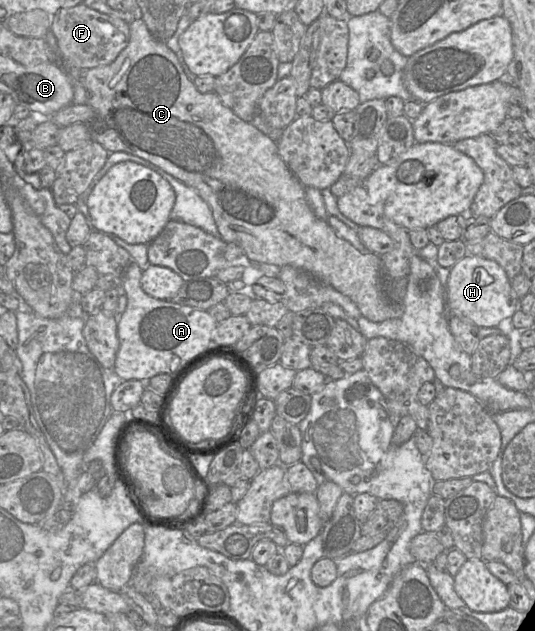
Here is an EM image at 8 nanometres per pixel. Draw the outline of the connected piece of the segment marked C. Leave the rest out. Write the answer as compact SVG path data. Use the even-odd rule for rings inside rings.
M141 18L129 24L130 39L127 47L110 64L98 68L84 70L79 73L79 80L88 92L89 105L95 112L95 117L88 124L91 140L99 143L109 153L126 152L143 158L158 166L166 173L193 188L198 195L209 205L219 235L222 240L238 245L247 257L248 262L256 264L274 264L279 267L293 266L305 271L320 282L327 284L338 292L348 296L358 307L363 317L372 322L382 322L387 319L398 318L402 315L400 303L389 301L381 289L381 258L375 253L362 253L343 238L340 238L327 221L319 219L309 207L305 198L305 187L291 172L278 154L277 142L255 128L251 123L243 121L234 112L226 107L215 92L200 93L194 82L185 75L175 53L162 41L155 39L149 32Z

